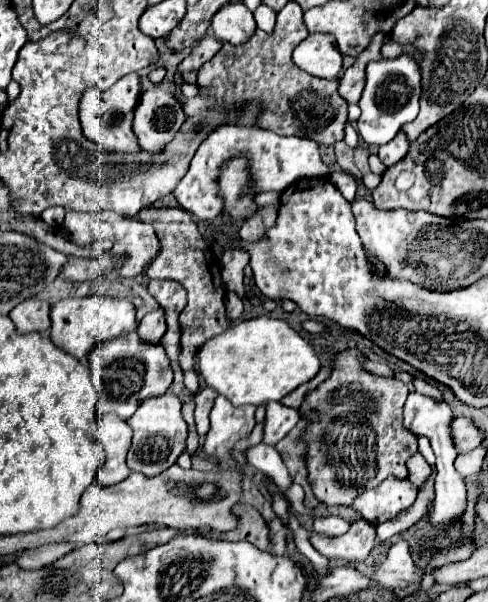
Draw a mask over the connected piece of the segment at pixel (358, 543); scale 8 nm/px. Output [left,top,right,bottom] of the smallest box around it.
[309,520,375,562]

